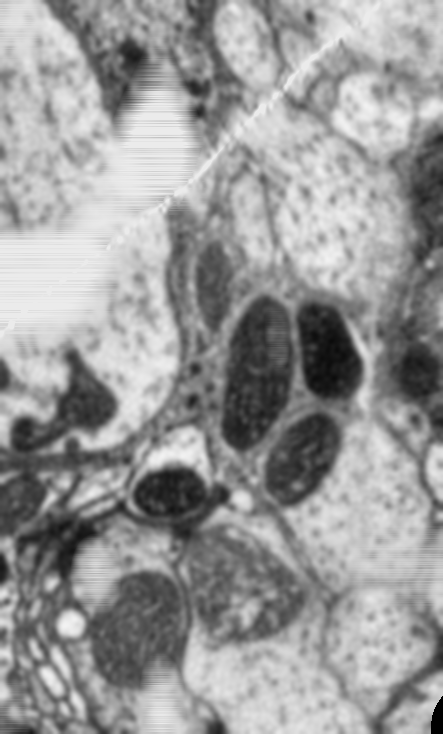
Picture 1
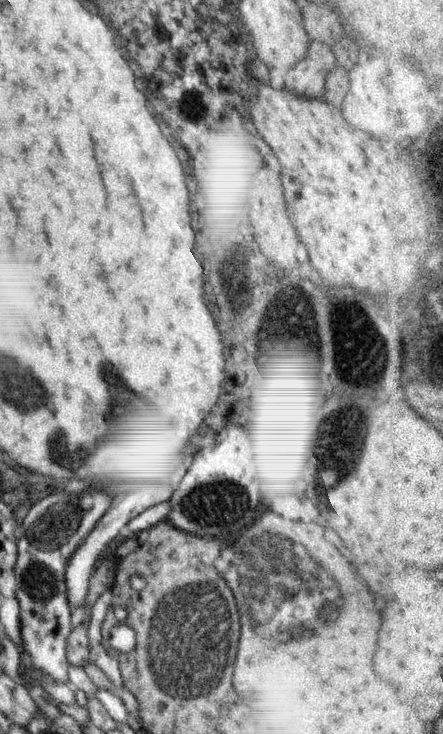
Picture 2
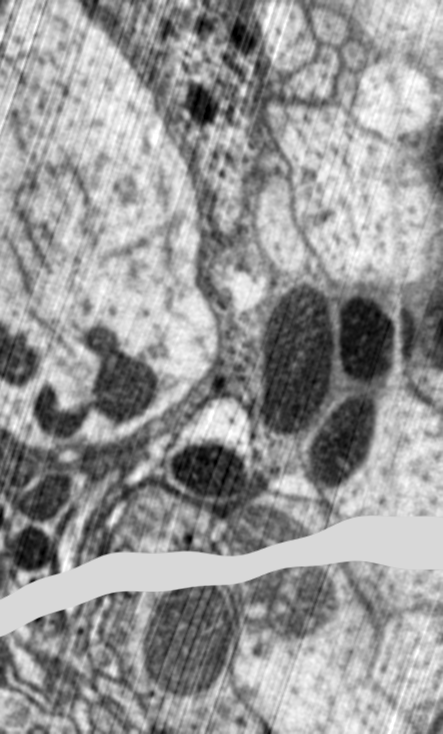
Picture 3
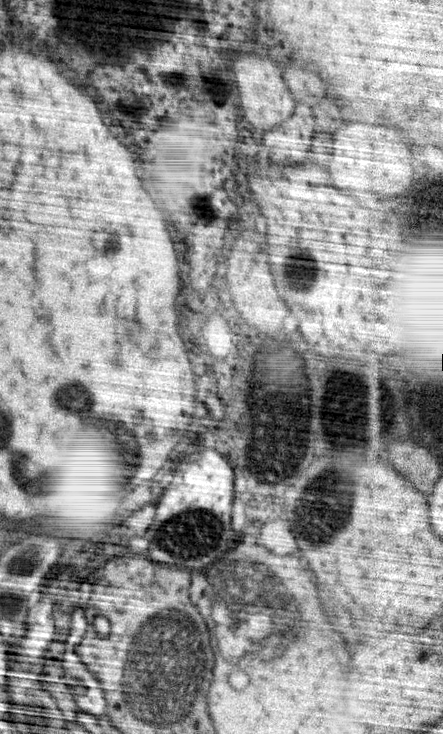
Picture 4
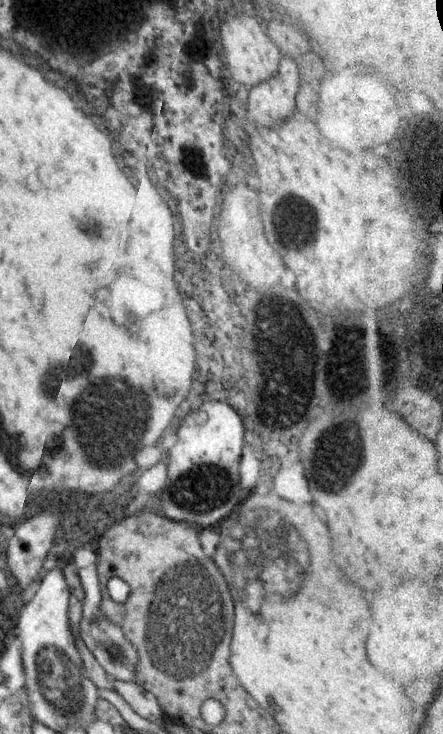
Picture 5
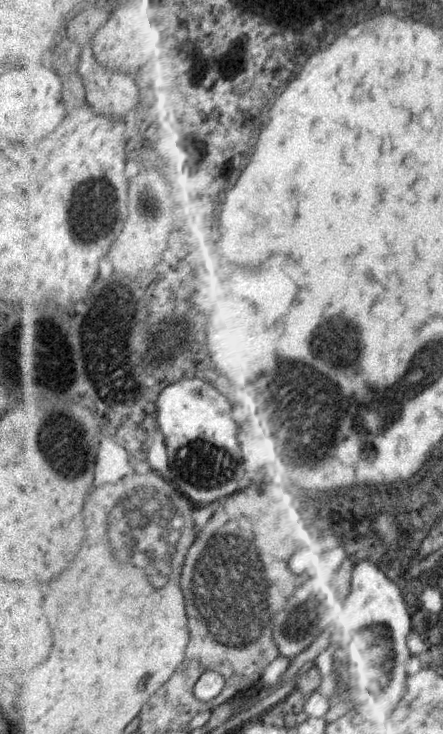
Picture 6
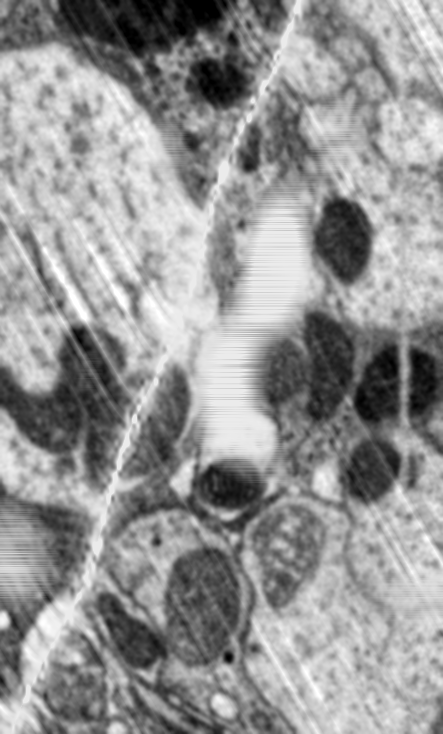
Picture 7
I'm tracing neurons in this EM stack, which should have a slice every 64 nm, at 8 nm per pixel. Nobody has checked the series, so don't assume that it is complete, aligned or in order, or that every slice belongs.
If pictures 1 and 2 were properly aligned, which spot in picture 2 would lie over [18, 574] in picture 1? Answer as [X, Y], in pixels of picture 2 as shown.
[65, 592]

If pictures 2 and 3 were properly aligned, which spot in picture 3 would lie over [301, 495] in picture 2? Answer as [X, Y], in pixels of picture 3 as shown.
[292, 472]

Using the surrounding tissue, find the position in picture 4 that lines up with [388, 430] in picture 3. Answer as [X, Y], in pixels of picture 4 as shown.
[366, 500]

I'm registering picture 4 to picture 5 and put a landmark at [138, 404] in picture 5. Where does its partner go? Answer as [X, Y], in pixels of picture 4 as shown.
[136, 445]

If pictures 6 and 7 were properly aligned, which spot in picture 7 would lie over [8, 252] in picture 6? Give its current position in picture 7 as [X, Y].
[423, 273]

